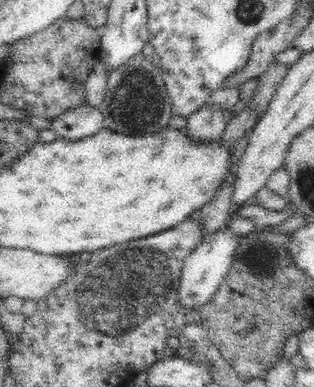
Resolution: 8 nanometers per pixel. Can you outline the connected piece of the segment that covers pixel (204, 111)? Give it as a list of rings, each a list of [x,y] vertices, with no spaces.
[[[201,106],[187,117],[186,138],[190,142],[218,140],[230,118],[230,110],[216,110],[216,108]]]

